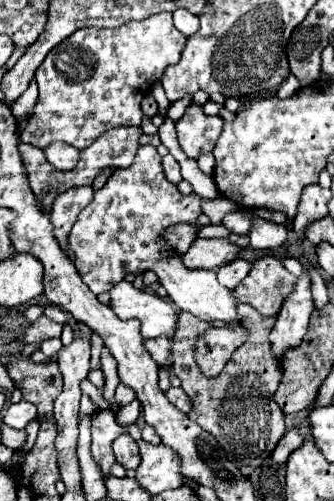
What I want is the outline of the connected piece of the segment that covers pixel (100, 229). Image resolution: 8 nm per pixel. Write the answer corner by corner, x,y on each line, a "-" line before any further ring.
153,145
139,147
135,161
127,169
117,169
107,185
95,191
93,201
79,213
69,233
67,241
75,251
75,267
83,283
93,293
103,293
107,283
119,283
127,273
153,271
181,311
189,311
207,323
235,321
235,297
219,285
215,271
187,269
181,255
163,241
163,231
173,223
195,221
201,215
203,201
197,193
181,195
177,185
167,181
161,155

